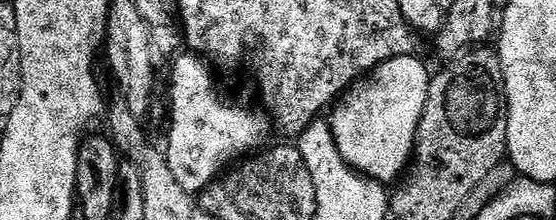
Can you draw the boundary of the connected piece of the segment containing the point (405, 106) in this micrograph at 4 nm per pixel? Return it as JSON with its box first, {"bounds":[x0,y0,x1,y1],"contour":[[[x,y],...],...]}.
{"bounds":[331,54,430,183],"contour":[[[407,54],[386,60],[367,76],[353,82],[340,95],[331,111],[334,144],[338,144],[342,160],[375,182],[395,183],[409,169],[412,161],[416,129],[422,120],[430,81],[430,70],[418,59]]]}

